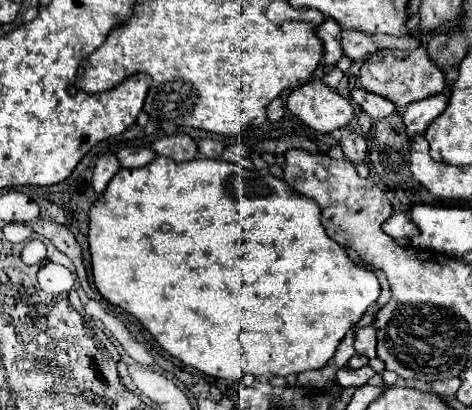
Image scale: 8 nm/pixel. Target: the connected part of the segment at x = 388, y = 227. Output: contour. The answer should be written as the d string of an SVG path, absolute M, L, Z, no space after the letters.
M393 214L383 224L383 232L389 234L391 238L413 238L419 234L419 228L415 226L409 214Z

